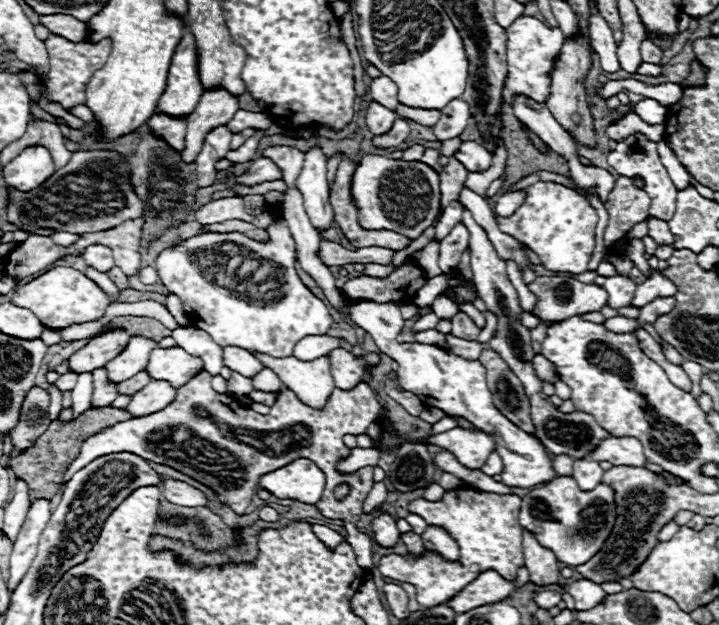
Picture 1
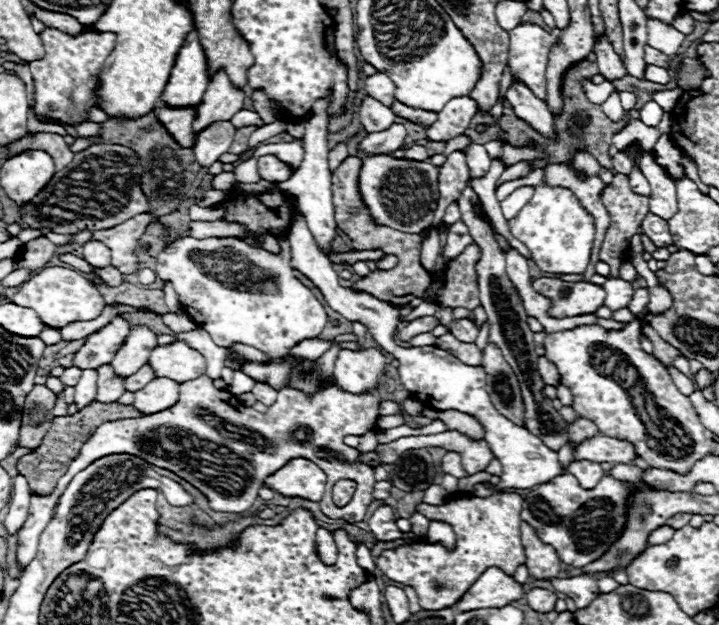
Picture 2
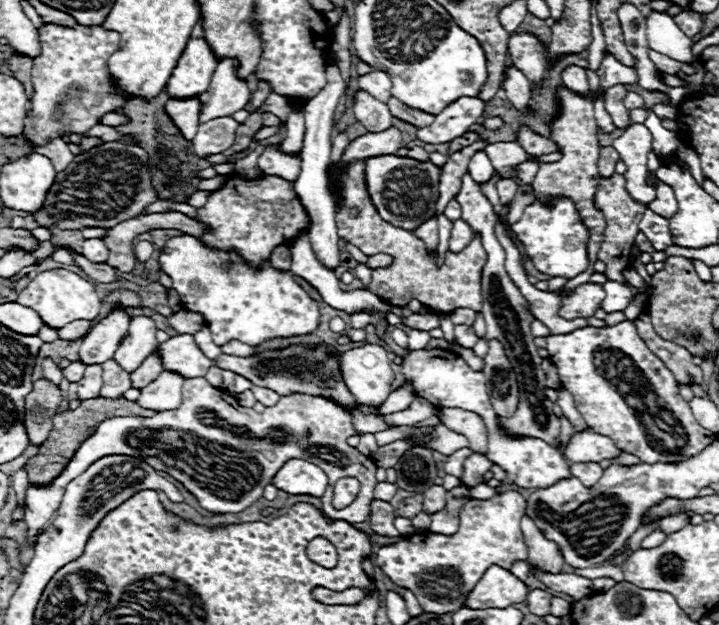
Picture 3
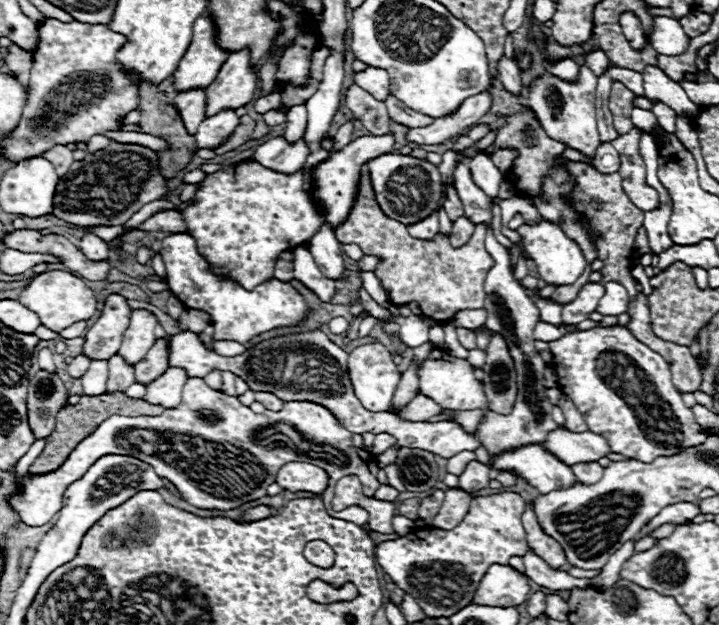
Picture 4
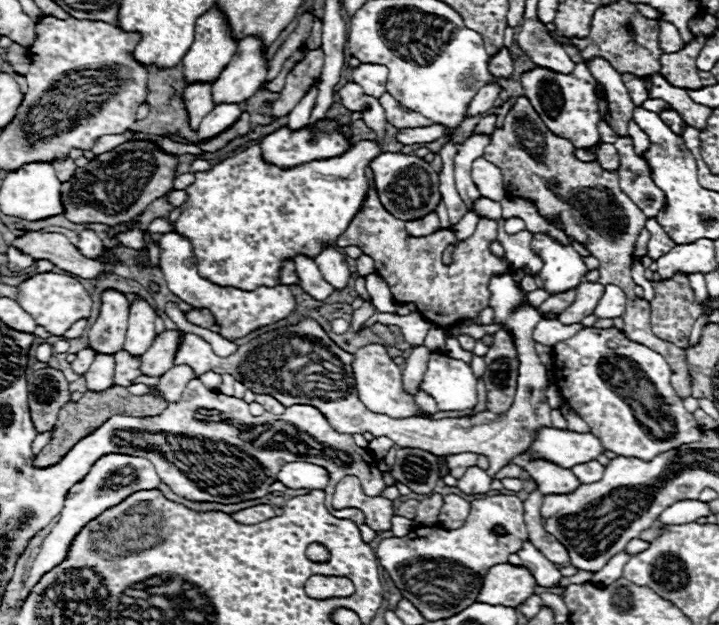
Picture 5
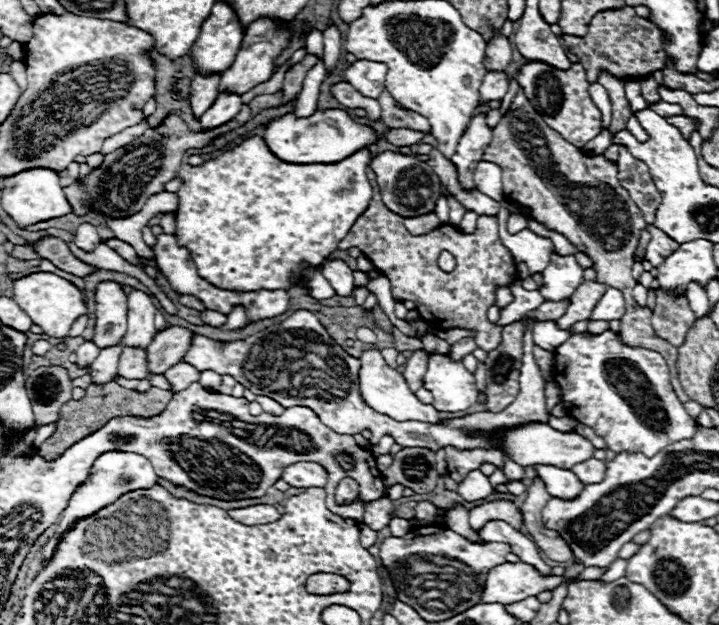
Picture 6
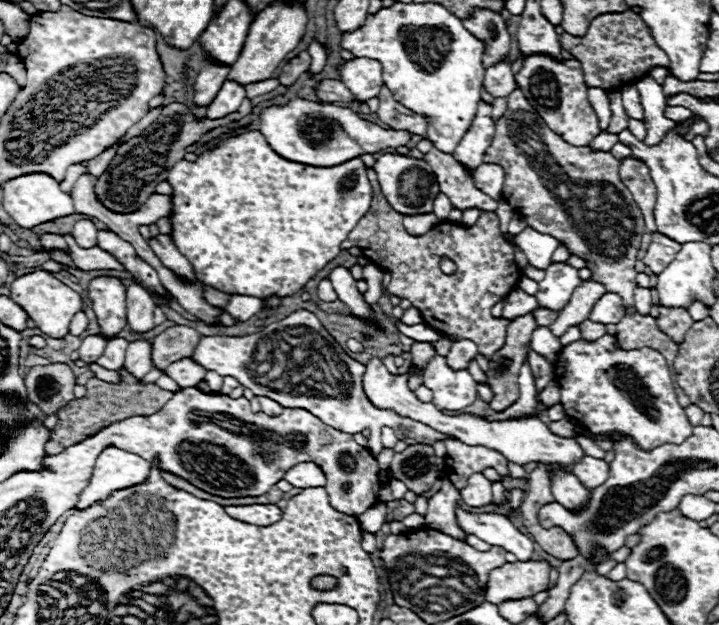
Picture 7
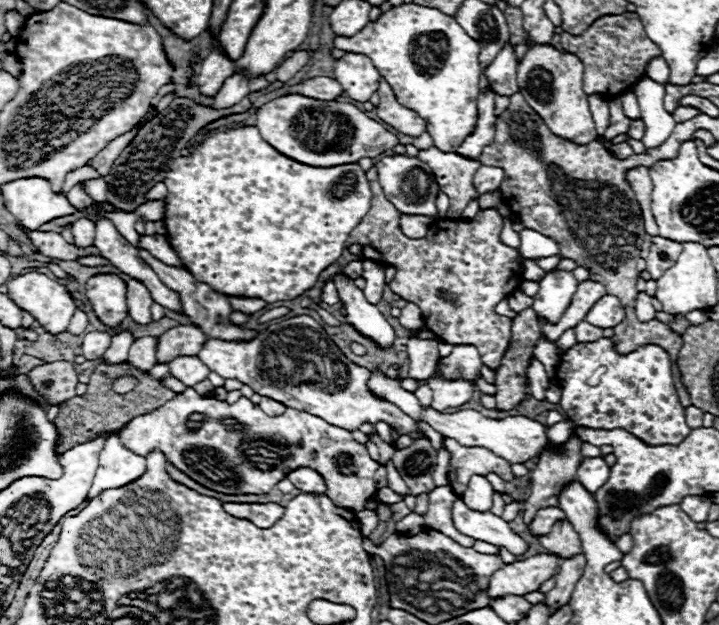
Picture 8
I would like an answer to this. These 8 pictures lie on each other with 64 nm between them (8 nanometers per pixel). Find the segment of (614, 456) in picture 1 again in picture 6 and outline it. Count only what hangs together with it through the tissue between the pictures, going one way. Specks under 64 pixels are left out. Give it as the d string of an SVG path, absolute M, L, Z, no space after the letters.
M528 424L520 428L512 428L504 434L504 450L510 460L518 462L520 466L530 466L530 464L550 464L558 468L572 468L578 462L586 462L594 456L594 444L576 434L576 432L558 432L550 428L548 424Z

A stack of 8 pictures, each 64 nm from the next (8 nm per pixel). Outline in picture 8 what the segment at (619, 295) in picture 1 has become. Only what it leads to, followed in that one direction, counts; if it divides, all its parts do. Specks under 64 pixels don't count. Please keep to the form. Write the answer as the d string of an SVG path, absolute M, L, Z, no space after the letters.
M606 294L602 296L592 308L590 314L586 316L586 322L600 326L600 328L608 328L608 326L616 326L624 320L624 308L618 296Z

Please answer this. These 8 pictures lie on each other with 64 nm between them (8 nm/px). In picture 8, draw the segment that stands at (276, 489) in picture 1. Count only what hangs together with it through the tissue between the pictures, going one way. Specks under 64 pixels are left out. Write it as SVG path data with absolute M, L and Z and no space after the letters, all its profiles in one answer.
M302 466L302 468L298 468L298 470L292 470L290 474L286 474L286 478L288 478L296 488L300 488L302 492L324 492L324 490L326 490L324 478L322 478L316 470L312 470L312 468L308 468L308 466Z

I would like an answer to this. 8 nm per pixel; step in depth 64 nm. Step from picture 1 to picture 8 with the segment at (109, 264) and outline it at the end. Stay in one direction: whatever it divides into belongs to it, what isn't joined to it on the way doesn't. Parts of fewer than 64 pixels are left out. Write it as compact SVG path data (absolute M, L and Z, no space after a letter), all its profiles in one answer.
M80 218L72 224L72 234L74 234L74 242L78 246L92 246L94 234L96 234L96 224L88 218Z

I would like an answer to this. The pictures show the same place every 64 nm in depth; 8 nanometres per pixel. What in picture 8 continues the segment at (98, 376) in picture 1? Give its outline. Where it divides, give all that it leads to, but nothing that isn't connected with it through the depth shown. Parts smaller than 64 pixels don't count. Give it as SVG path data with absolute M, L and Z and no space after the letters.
M138 338L128 352L128 364L136 370L150 370L156 364L156 338Z

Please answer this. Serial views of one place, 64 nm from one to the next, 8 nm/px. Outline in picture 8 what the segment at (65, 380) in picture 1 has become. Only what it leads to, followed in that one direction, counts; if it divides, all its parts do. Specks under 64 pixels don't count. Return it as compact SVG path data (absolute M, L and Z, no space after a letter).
M90 332L84 336L84 342L82 342L82 356L86 360L98 360L102 358L102 354L108 350L110 346L110 340L112 336L108 332Z

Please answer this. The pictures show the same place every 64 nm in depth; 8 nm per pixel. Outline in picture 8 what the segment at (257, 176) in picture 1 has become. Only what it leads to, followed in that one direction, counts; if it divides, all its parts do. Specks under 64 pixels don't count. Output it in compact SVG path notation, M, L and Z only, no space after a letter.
M290 94L264 104L256 116L256 126L262 138L270 142L270 146L274 146L280 154L288 154L288 158L310 166L328 168L352 164L364 156L376 158L384 150L390 150L400 144L396 134L384 130L382 124L370 120L366 112L352 104L340 104L336 100L322 102L300 94Z

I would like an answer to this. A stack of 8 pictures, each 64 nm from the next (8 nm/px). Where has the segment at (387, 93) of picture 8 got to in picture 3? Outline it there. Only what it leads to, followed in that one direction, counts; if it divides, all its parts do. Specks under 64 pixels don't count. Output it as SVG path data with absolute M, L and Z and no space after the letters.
M390 98L390 100L388 100L388 108L390 108L390 112L392 112L396 118L400 118L400 120L408 122L418 128L432 124L434 118L436 118L436 116L430 116L430 114L426 114L426 112L422 112L422 110L408 108L408 106L404 106L400 100L396 100L396 98Z

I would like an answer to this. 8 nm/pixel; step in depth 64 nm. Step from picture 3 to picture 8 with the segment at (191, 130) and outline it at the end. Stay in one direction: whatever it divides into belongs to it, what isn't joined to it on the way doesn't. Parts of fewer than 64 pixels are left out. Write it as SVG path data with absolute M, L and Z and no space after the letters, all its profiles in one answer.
M212 50L212 54L202 64L200 76L198 76L198 88L202 96L214 96L224 80L234 72L234 62L228 60L220 50Z

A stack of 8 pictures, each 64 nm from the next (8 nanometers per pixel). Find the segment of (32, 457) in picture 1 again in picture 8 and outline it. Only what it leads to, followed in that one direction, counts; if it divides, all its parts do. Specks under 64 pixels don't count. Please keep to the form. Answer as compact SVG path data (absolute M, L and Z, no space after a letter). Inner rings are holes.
M100 364L96 368L96 372L90 376L90 382L88 382L88 392L84 396L76 396L68 402L64 402L60 406L60 412L58 412L58 418L56 418L56 430L58 430L58 442L56 442L56 450L58 452L66 452L68 448L76 446L76 444L82 444L82 442L88 442L88 440L94 440L122 424L126 424L128 420L132 420L134 416L140 416L140 414L148 414L156 408L160 408L162 404L166 404L170 398L174 398L174 392L164 388L158 380L150 378L148 374L144 372L138 372L136 368L132 368L130 364L116 364L116 366L104 366ZM106 368L122 368L122 376L134 376L138 380L138 386L128 392L128 394L116 394L112 390L112 380L116 378L116 374L106 374Z

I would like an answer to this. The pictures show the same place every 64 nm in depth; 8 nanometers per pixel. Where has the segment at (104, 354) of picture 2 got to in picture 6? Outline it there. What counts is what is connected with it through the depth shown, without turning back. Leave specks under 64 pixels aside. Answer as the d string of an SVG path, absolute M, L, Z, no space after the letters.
M102 282L96 288L96 326L92 342L100 348L118 346L126 334L128 296L116 282Z

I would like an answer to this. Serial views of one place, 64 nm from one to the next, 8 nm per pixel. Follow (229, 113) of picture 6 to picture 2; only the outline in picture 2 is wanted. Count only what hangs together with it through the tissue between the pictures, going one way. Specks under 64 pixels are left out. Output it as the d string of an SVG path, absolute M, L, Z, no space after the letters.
M216 122L202 130L194 144L196 162L208 170L224 152L228 152L234 140L234 132L236 130L230 122Z

